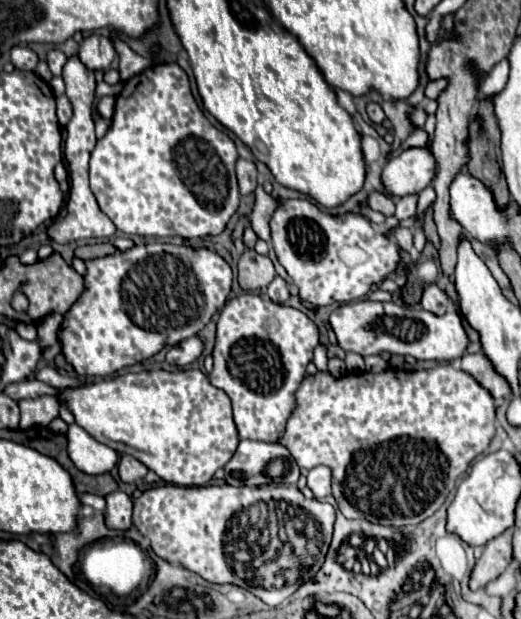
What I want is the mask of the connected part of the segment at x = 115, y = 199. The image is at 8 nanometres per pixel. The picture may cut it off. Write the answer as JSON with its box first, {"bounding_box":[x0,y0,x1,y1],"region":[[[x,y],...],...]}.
{"bounding_box":[90,63,240,239],"region":[[[164,63],[164,65],[154,65],[150,69],[146,69],[144,73],[132,77],[130,81],[126,81],[122,93],[118,95],[116,99],[116,111],[114,111],[114,117],[112,117],[112,127],[108,129],[108,133],[96,143],[94,151],[92,151],[92,157],[90,157],[90,187],[92,187],[92,193],[100,205],[100,209],[112,219],[112,223],[126,235],[140,235],[140,237],[158,237],[158,239],[164,239],[164,237],[184,237],[184,239],[200,239],[200,237],[214,237],[214,235],[220,235],[230,217],[238,211],[238,205],[240,205],[240,193],[238,193],[238,183],[236,183],[236,173],[234,173],[234,167],[236,167],[236,159],[238,159],[238,151],[236,151],[236,145],[234,141],[218,131],[206,117],[204,113],[200,111],[196,99],[192,97],[192,89],[190,89],[190,79],[188,75],[180,69],[178,63]]]}

